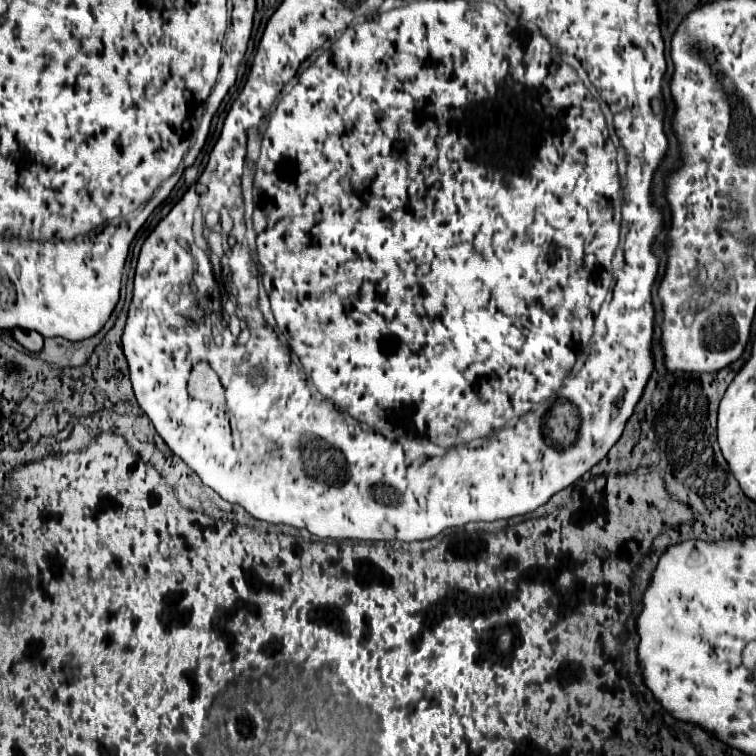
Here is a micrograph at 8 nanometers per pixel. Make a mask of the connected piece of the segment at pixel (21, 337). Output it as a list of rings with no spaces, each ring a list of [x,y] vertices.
[[[13,328],[11,334],[13,334],[13,338],[15,338],[21,346],[25,346],[29,352],[39,352],[39,350],[43,348],[43,336],[37,334],[37,332],[33,332],[33,330],[21,330],[21,328],[15,330],[15,328]]]

